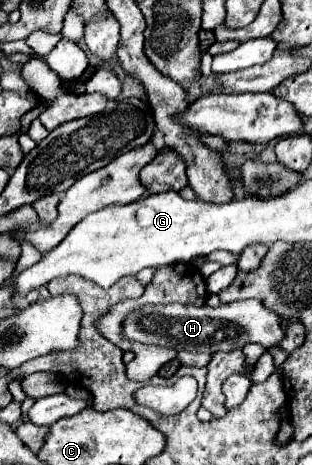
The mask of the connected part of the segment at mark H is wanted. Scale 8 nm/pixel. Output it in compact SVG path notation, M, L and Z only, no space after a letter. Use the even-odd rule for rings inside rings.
M245 299L229 305L219 305L217 309L203 305L145 305L139 311L131 313L123 325L123 335L131 341L153 343L153 345L171 345L177 351L189 353L217 353L217 351L233 351L243 349L245 343L259 343L265 349L277 347L285 337L285 327L281 325L281 317L263 307L259 299Z

